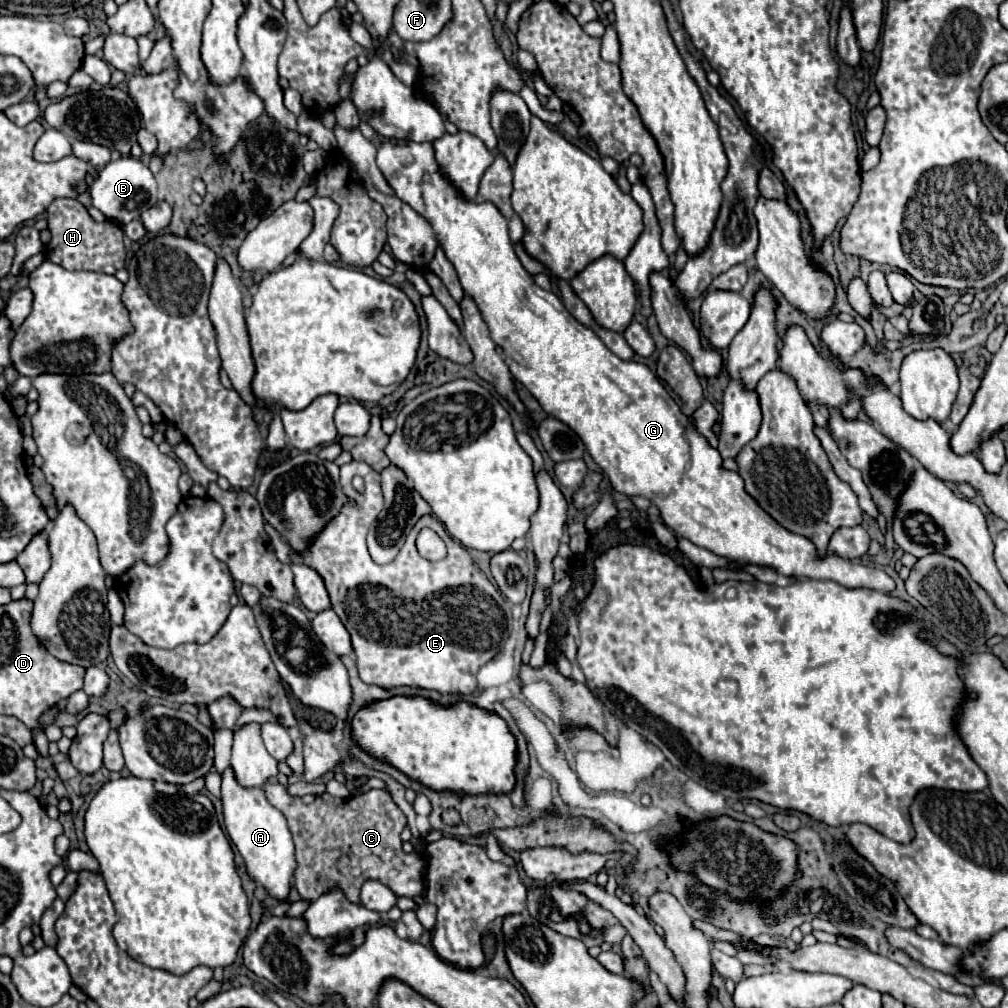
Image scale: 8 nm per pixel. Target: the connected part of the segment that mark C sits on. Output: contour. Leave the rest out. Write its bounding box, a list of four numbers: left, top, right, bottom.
[263,784,425,902]

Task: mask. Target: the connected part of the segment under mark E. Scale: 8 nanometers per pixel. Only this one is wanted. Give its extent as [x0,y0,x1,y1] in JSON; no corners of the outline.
[291,460,513,694]

